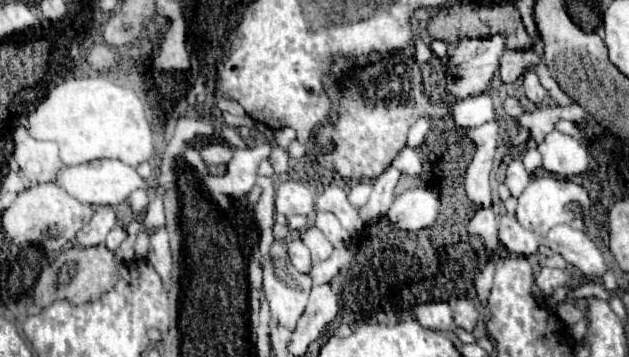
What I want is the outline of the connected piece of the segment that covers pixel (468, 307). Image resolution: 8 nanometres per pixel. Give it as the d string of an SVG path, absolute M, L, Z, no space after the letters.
M470 296L456 298L456 302L454 302L454 324L456 326L462 326L464 330L470 332L476 326L478 316L480 316L480 310L478 310L478 304L474 298L470 298Z

